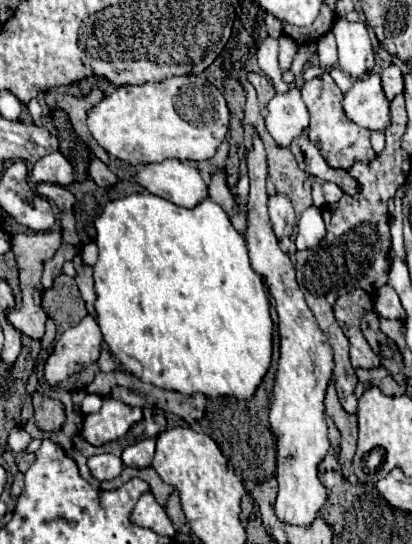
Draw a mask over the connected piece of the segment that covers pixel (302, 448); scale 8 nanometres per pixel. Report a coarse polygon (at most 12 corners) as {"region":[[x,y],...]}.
{"region":[[255,128],[247,248],[279,314],[269,422],[275,514],[309,528],[327,502],[323,398],[333,350],[267,214]]}

